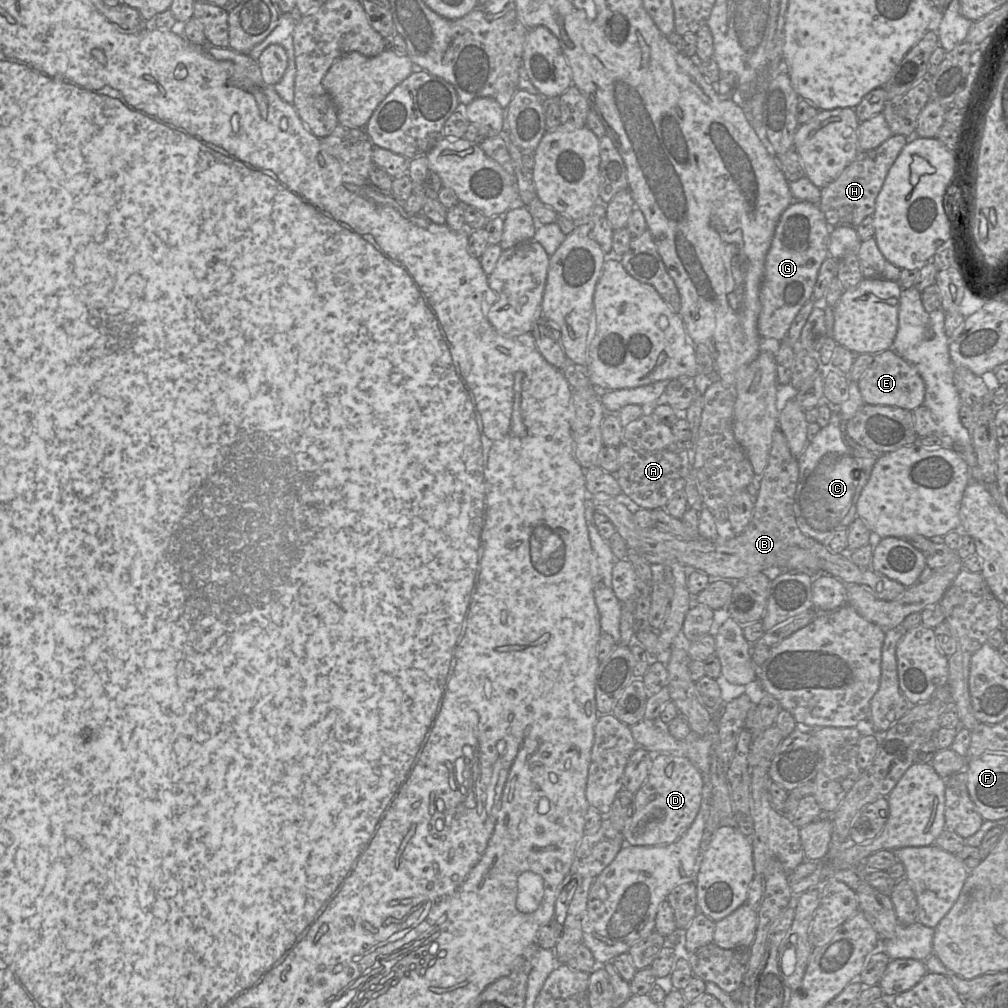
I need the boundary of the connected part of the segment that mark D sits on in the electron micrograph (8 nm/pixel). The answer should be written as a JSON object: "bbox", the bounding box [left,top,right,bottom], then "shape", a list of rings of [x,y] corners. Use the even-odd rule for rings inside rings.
{"bbox":[622,754,702,846],"shape":[[[655,754],[647,780],[634,794],[633,813],[622,830],[626,844],[660,846],[675,842],[694,822],[702,799],[702,775],[688,758]]]}

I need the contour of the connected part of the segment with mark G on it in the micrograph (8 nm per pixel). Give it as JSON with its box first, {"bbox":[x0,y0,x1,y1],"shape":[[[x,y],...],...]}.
{"bbox":[757,200,831,340],"shape":[[[795,200],[779,217],[760,287],[757,327],[761,340],[784,340],[801,308],[811,300],[819,269],[829,256],[830,234],[831,228],[818,204]]]}

